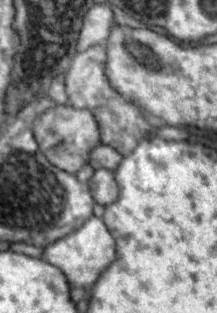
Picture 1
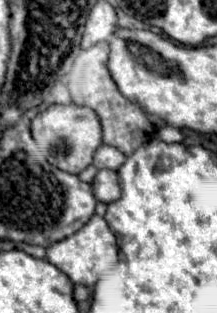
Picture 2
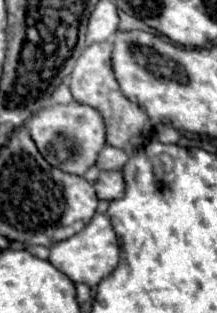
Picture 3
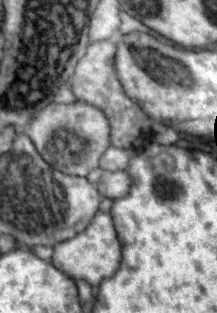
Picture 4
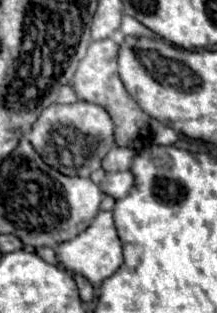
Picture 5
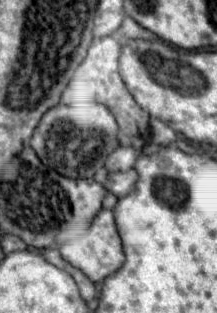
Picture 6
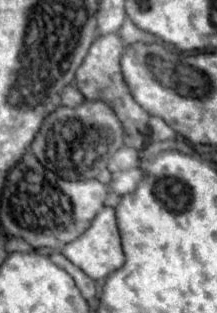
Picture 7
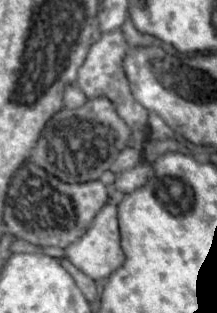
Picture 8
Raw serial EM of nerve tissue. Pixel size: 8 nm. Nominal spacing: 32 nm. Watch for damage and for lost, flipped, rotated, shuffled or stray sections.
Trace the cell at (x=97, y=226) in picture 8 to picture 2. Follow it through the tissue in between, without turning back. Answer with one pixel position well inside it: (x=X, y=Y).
(x=83, y=258)

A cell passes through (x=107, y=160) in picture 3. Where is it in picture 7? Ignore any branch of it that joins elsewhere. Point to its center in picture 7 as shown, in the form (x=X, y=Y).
(x=127, y=158)

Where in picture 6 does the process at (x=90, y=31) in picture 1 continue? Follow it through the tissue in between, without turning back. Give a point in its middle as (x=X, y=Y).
(x=110, y=12)

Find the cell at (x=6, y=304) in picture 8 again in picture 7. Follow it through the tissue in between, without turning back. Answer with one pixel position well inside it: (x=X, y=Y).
(x=32, y=298)

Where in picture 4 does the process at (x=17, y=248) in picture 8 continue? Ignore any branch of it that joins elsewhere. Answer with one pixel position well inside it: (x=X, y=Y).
(x=4, y=244)

